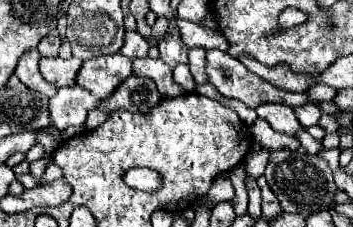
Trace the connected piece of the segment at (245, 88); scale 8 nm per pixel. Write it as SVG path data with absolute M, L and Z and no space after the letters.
M210 49L210 51L206 53L206 73L208 73L208 81L210 81L224 97L234 97L234 99L242 101L242 103L244 103L246 107L250 107L250 109L256 109L256 107L260 107L262 103L284 103L284 105L298 107L298 105L310 101L304 93L288 93L288 91L282 91L282 89L270 85L268 81L264 81L264 79L260 79L258 75L250 73L238 59L230 57L226 51L220 51L220 49Z

